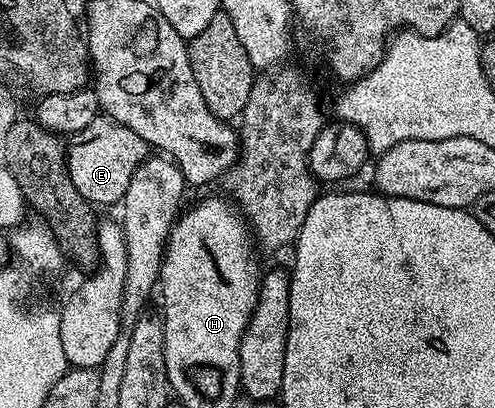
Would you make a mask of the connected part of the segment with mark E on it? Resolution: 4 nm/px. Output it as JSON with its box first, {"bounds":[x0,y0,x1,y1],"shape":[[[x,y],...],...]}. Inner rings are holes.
{"bounds":[66,116,147,208],"shape":[[[105,116],[92,120],[92,124],[73,135],[66,146],[66,164],[72,183],[81,196],[98,208],[121,203],[128,192],[128,184],[132,184],[132,172],[140,168],[147,156],[146,142],[140,140],[132,128],[124,128],[124,124]]]}

